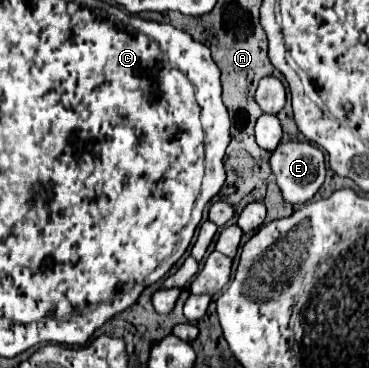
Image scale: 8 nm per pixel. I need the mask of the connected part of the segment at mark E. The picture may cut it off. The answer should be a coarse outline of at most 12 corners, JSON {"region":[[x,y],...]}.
{"region":[[284,142],[270,168],[290,204],[322,186],[324,156],[308,142]]}

